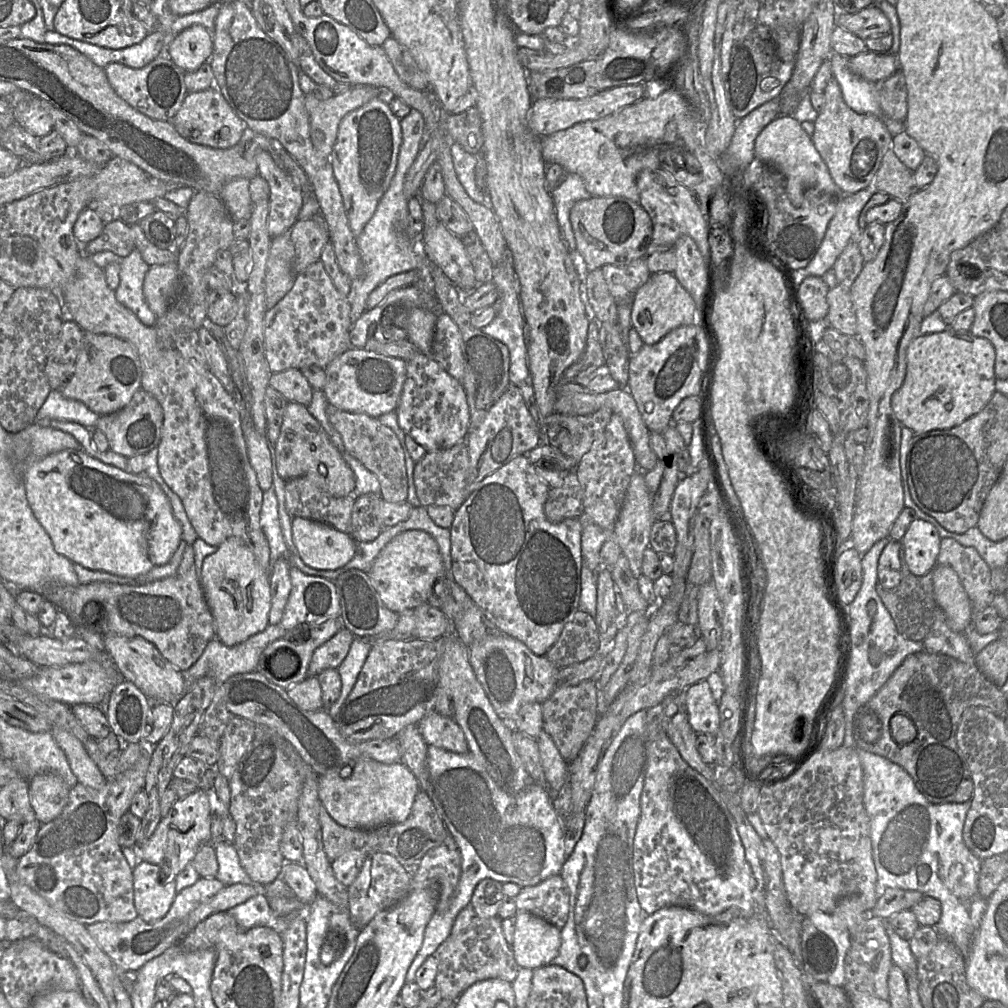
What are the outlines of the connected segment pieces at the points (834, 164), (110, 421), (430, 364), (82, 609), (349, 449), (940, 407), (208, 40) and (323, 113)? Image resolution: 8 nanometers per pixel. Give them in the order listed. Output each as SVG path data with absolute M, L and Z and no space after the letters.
M834 77L829 80L823 94L824 108L814 122L812 135L815 148L843 194L855 194L872 188L882 159L891 148L893 136L879 118L852 110L845 103L840 86Z
M143 389L137 390L130 402L121 410L99 416L94 429L101 431L107 438L109 450L126 458L144 455L152 449L156 448L161 439L163 425L163 410L158 401Z
M418 353L406 361L406 379L396 409L398 423L427 452L451 448L469 433L470 411L462 382L448 374L431 353Z
M187 545L176 573L168 578L144 585L120 585L108 582L71 586L58 580L49 580L42 585L40 593L45 601L63 611L76 627L99 633L102 637L114 633L136 633L153 644L160 654L176 669L188 670L202 655L207 644L216 636L215 622L206 603L200 578L196 574L193 545Z
M330 404L326 412L329 422L340 434L346 452L377 476L382 499L392 503L406 502L408 475L404 452L397 435L377 418L364 413L349 413Z
M948 327L943 332L918 336L910 342L906 358L906 376L902 386L892 395L891 407L900 423L915 435L962 424L978 414L996 392L995 348L989 340L976 337L970 331L955 331Z
M192 25L176 34L169 43L166 54L183 71L195 71L203 63L209 62L213 51L212 32L202 25Z
M373 86L352 87L327 100L318 100L313 93L305 94L305 107L310 120L310 138L317 152L330 156L342 118L379 96L380 89Z

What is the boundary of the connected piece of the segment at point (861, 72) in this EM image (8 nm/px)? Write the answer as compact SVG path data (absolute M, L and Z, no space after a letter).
M866 51L848 59L849 70L872 83L880 83L899 70L897 55Z

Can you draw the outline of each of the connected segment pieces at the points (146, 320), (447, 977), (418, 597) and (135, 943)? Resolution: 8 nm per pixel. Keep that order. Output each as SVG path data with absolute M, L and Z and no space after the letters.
M137 249L121 258L119 264L120 282L115 290L116 300L131 310L142 324L154 326L157 317L148 307L143 294L144 278L150 265L143 260Z
M475 917L468 928L457 936L449 936L434 953L437 960L435 986L440 990L442 999L457 1000L471 985L487 980L502 979L513 983L521 967L517 964L511 946L506 942L502 932L502 919Z
M407 530L396 535L381 550L367 574L385 606L396 613L428 602L435 582L446 576L438 544L423 530Z
M199 878L192 886L177 893L167 914L158 921L146 923L137 916L132 921L123 923L93 923L87 925L87 930L120 973L135 975L147 962L162 955L187 934L190 913L199 904L218 893L224 886L216 878Z

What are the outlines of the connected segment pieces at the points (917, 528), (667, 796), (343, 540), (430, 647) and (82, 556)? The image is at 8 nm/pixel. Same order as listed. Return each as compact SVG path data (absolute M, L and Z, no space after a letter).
M916 518L900 540L909 571L922 576L937 565L941 537L931 523Z
M647 709L646 711L648 715L648 766L640 799L641 814L634 838L634 881L641 908L648 915L669 906L680 906L706 915L717 915L731 907L736 907L744 916L752 916L752 891L756 887L756 880L751 866L746 860L745 850L735 820L722 799L720 789L684 761L678 749L662 728L660 717L656 716L656 709Z
M307 518L292 519L293 539L301 559L317 570L335 570L355 555L356 541L351 535Z
M445 638L385 639L374 642L354 688L334 718L343 737L352 743L393 738L407 725L418 724L423 717L434 711L439 682L438 666L444 651L444 642Z
M82 449L63 450L35 461L25 469L23 479L29 506L37 521L50 536L56 552L66 557L72 563L79 564L86 569L103 571L120 577L137 578L147 574L154 567L167 564L182 540L182 528L173 515L170 501L154 480L144 474L131 474L105 464L93 458Z

